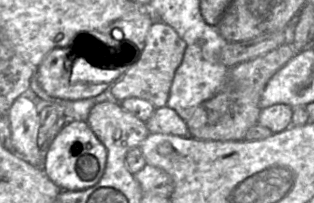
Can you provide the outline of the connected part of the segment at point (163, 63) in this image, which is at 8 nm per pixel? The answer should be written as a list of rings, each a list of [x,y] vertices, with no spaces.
[[[155,20],[148,30],[144,48],[138,59],[110,87],[110,98],[119,103],[127,98],[139,98],[149,101],[155,108],[166,106],[171,84],[185,49],[186,43],[170,25]]]

